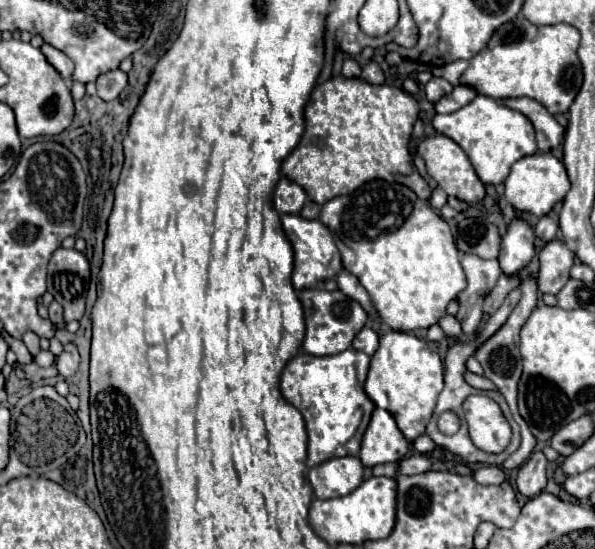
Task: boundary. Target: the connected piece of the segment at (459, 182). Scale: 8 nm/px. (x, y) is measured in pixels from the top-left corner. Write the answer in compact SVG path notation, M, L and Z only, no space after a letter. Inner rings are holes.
M435 134L435 136L427 136L421 140L419 148L417 148L419 156L425 160L425 168L427 168L427 174L449 194L449 196L455 196L467 204L477 204L483 200L485 196L485 186L483 182L479 180L479 176L475 174L467 154L461 150L459 144L455 144L451 138L443 136L443 134Z

